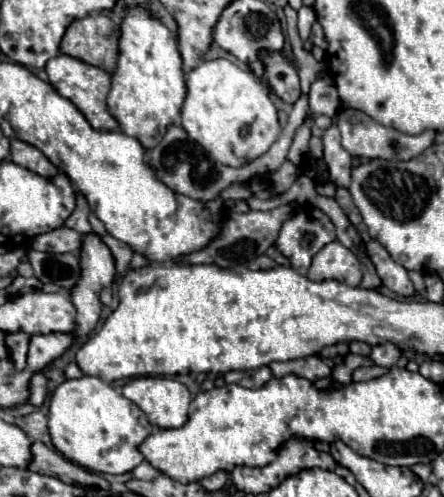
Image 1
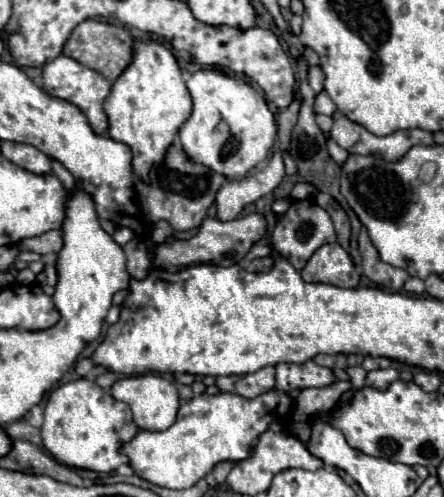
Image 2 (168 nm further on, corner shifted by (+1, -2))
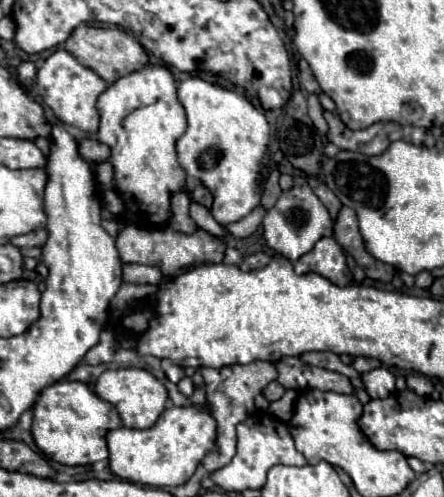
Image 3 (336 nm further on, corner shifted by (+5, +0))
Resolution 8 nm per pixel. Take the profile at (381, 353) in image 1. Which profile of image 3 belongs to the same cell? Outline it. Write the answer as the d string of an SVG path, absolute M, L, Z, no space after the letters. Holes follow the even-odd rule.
M359 356L359 358L353 360L353 368L355 368L359 374L369 372L369 370L375 370L375 368L379 368L379 366L381 366L381 362L377 362L375 358L363 358L363 356Z

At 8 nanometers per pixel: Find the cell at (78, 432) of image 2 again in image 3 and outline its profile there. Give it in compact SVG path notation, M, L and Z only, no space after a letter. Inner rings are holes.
M61 380L47 386L39 394L35 402L31 434L39 450L49 460L55 460L67 466L85 466L85 464L95 464L99 460L109 458L105 436L109 430L117 430L119 426L121 426L121 418L115 406L101 400L89 384Z

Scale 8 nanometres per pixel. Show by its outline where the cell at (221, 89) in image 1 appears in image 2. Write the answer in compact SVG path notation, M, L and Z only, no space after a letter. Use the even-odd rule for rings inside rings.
M197 70L187 80L187 88L193 98L193 112L179 130L179 142L189 160L211 168L225 178L235 178L247 176L251 168L269 156L275 144L277 126L265 98L257 90L221 70Z

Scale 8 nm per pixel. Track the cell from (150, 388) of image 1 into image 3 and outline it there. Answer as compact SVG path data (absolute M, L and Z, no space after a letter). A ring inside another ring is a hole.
M119 368L119 370L107 370L99 376L95 384L95 394L107 402L111 402L119 416L123 426L127 428L149 428L157 418L163 414L167 408L169 396L167 388L147 370L137 370L137 368Z

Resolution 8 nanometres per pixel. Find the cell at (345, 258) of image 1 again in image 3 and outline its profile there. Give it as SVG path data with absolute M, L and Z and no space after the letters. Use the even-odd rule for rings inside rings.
M321 238L309 254L303 254L295 262L297 274L321 274L337 286L347 286L351 282L351 274L347 270L345 252L337 244L335 238Z

